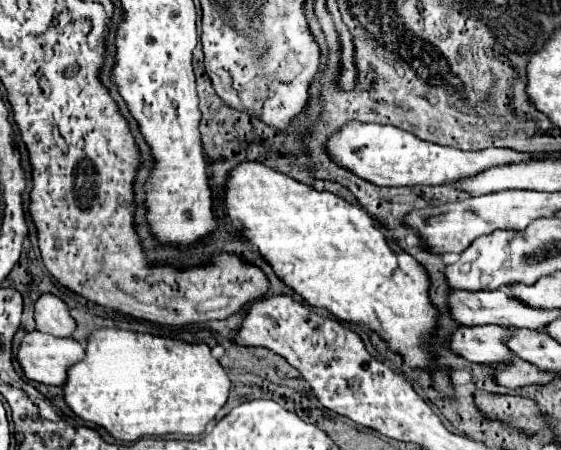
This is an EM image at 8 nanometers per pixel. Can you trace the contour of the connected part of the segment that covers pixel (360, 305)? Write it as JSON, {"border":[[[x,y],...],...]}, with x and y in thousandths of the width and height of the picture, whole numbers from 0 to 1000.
{"border":[[[437,358],[419,367],[401,402],[401,473],[408,487],[430,491],[433,527],[487,593],[490,611],[554,682],[576,682],[604,713],[640,718],[668,736],[683,758],[693,762],[701,780],[718,789],[725,811],[761,816],[772,824],[772,851],[779,869],[804,869],[804,842],[797,824],[772,816],[772,793],[758,784],[779,713],[779,691],[768,682],[761,660],[765,611],[729,562],[715,558],[704,536],[690,531],[672,491],[661,487],[643,460],[619,451],[586,424],[569,424],[554,411],[533,407],[469,362]]]}

